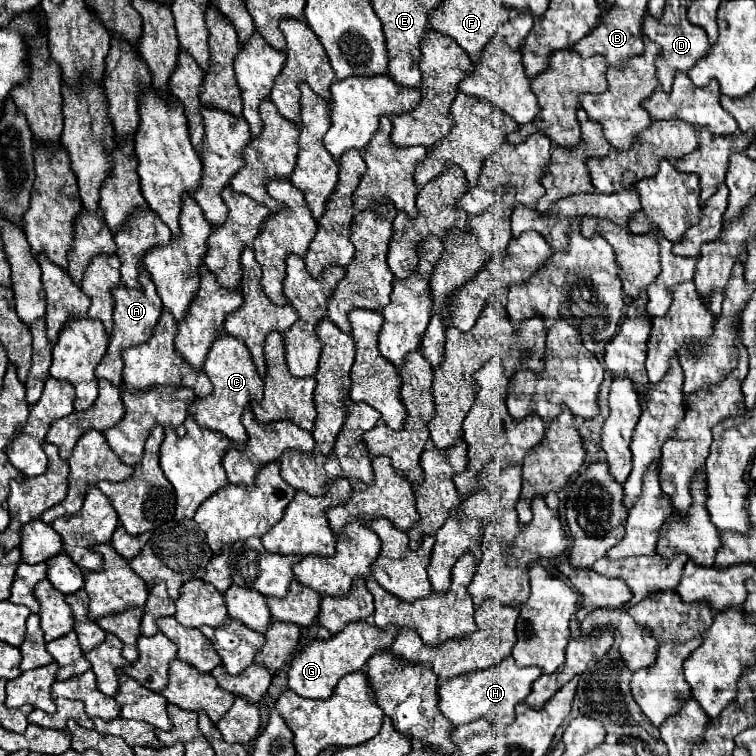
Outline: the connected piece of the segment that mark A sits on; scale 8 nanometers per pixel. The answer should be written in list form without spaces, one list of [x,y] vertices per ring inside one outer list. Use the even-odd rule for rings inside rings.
[[[139,268],[139,284],[141,284],[143,290],[127,288],[127,286],[117,286],[113,290],[113,300],[115,300],[115,306],[113,306],[113,332],[109,336],[107,352],[101,358],[99,366],[95,368],[97,380],[105,378],[111,384],[119,386],[123,382],[123,358],[121,358],[123,348],[133,346],[133,344],[141,344],[143,340],[149,340],[151,332],[153,332],[153,326],[157,324],[157,320],[161,316],[163,302],[161,302],[159,294],[157,294],[157,288],[155,288],[155,284],[153,284],[153,280],[151,280],[151,276],[149,276],[149,272],[145,268]]]

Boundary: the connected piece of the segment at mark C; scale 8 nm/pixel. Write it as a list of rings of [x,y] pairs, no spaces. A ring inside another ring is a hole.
[[[221,332],[219,338],[215,338],[215,342],[211,344],[203,370],[213,382],[213,392],[205,398],[195,398],[191,404],[191,414],[195,416],[201,428],[223,432],[227,438],[235,442],[247,442],[247,434],[241,424],[241,414],[247,402],[263,398],[263,380],[255,370],[247,346],[243,344],[243,340],[229,336],[227,332]]]

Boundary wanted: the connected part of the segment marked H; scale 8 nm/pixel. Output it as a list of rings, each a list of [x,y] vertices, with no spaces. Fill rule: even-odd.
[[[507,656],[499,664],[485,668],[481,672],[467,672],[467,674],[455,676],[453,680],[443,680],[439,686],[439,696],[441,696],[439,710],[455,726],[471,722],[469,724],[473,724],[473,732],[477,734],[485,732],[491,724],[508,726],[507,724],[511,724],[513,714],[515,714],[515,704],[527,698],[527,694],[531,692],[531,684],[541,674],[543,670],[539,666],[517,666],[513,656]],[[492,714],[497,714],[499,720],[494,720]]]

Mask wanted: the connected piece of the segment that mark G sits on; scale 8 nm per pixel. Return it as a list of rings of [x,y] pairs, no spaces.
[[[365,620],[347,624],[339,634],[327,638],[327,640],[311,640],[301,652],[291,660],[289,666],[289,688],[297,692],[303,698],[315,698],[325,700],[333,694],[335,684],[349,672],[357,672],[365,666],[365,662],[383,648],[391,648],[395,640],[395,628],[377,628],[375,624],[369,624]]]

